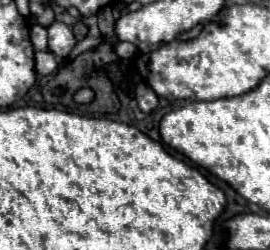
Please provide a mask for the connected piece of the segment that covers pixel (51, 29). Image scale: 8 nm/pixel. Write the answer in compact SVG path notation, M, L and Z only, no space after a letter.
M52 22L48 26L48 50L58 56L58 58L66 58L72 48L74 48L76 40L74 40L74 34L72 30L62 24L62 22Z

